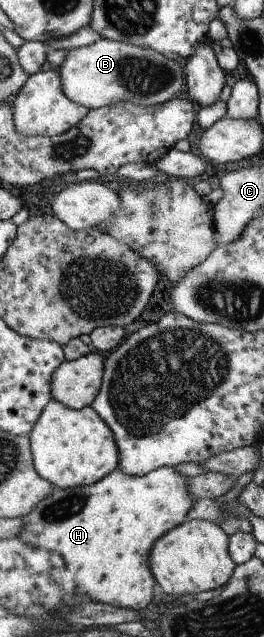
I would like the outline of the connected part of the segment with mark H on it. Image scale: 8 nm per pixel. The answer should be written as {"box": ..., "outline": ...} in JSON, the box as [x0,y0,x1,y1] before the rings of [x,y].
{"box":[16,466,196,612],"outline":[[[172,466],[155,469],[143,476],[125,474],[125,471],[116,468],[92,485],[56,489],[22,518],[25,528],[16,538],[42,553],[61,553],[65,569],[59,571],[66,577],[65,584],[72,586],[75,592],[84,594],[90,601],[138,612],[139,609],[146,609],[154,599],[157,581],[149,564],[152,546],[159,537],[187,520],[188,512],[196,501],[189,492],[188,481],[188,476]]]}

